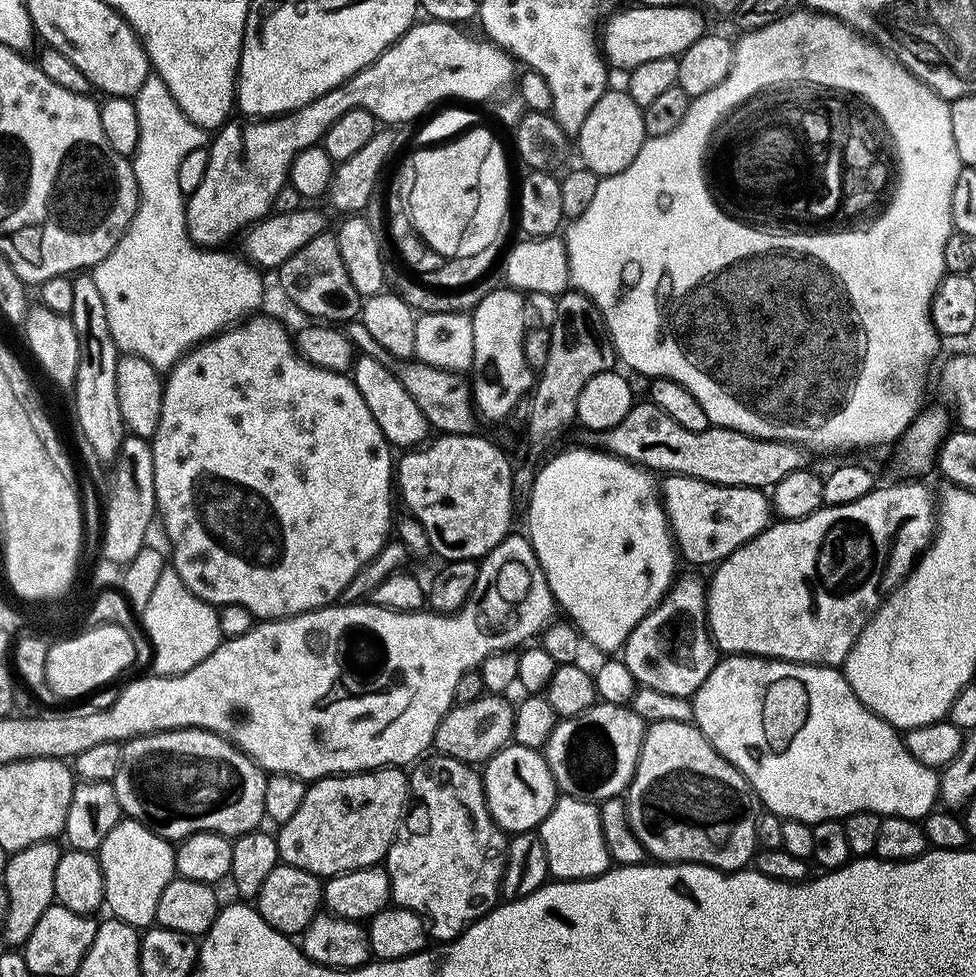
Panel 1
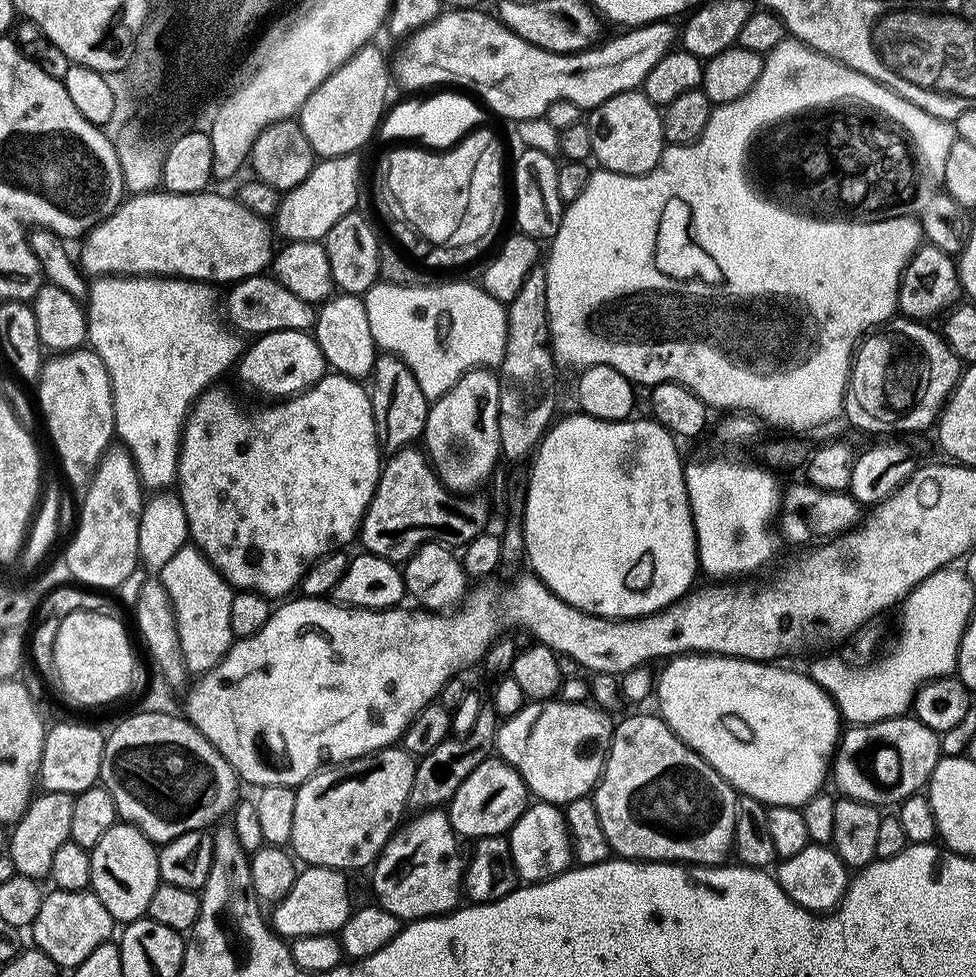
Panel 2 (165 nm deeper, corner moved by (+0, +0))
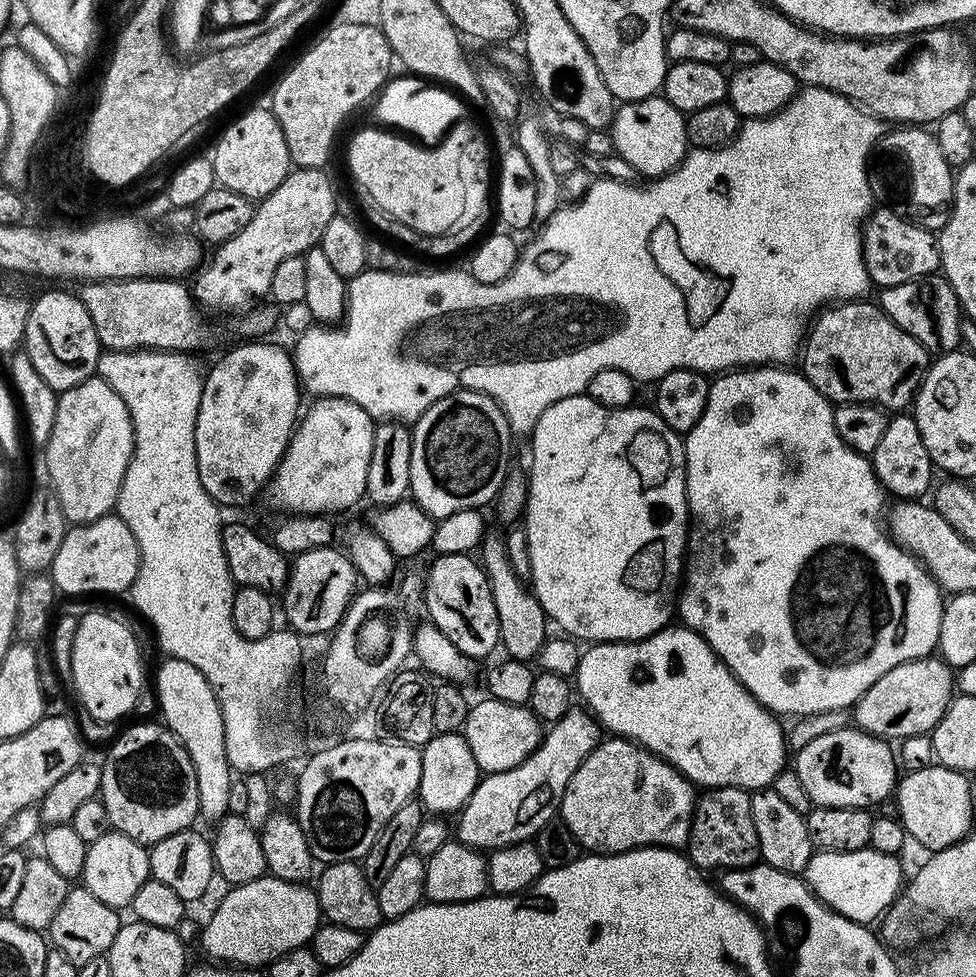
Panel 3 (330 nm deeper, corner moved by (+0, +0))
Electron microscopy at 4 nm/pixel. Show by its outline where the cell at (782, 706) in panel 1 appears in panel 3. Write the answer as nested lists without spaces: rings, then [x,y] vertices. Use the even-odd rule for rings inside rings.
[[[665,626],[644,640],[596,642],[585,647],[588,649],[583,649],[574,677],[575,691],[579,699],[584,699],[583,707],[607,731],[609,728],[613,737],[635,740],[640,747],[668,761],[693,785],[701,784],[701,789],[755,790],[775,785],[776,775],[786,768],[781,721],[742,687],[694,629],[672,627]]]

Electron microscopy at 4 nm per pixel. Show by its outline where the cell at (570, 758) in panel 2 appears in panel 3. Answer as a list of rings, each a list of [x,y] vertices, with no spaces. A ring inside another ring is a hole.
[[[483,699],[469,707],[462,733],[481,773],[508,771],[523,762],[539,746],[542,737],[541,721],[525,705]]]

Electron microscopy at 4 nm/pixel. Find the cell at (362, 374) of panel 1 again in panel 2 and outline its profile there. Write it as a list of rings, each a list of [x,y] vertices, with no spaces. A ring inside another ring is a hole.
[[[333,294],[329,300],[325,300],[319,305],[316,314],[314,335],[333,373],[359,381],[371,377],[378,349],[374,342],[374,334],[370,334],[370,318],[361,297]]]

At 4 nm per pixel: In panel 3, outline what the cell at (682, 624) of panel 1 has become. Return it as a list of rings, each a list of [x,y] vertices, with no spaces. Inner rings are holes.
[[[574,706],[570,711],[552,724],[541,737],[541,741],[535,751],[531,752],[518,766],[508,771],[500,771],[485,775],[466,805],[459,811],[458,824],[454,834],[457,841],[479,851],[492,852],[507,845],[527,843],[538,836],[543,828],[559,811],[562,794],[573,777],[578,766],[597,747],[602,738],[602,728],[599,721],[582,706]]]

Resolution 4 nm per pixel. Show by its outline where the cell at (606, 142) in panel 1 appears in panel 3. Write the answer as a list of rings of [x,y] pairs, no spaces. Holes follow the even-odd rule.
[[[657,94],[629,104],[621,103],[610,125],[615,155],[621,156],[644,178],[659,178],[673,172],[690,151],[686,134],[686,116],[663,95]]]

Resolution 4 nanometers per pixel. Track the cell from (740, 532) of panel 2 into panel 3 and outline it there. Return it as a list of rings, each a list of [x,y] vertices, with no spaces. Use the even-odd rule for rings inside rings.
[[[753,366],[753,367],[750,367],[750,368],[742,368],[742,369],[739,369],[739,370],[729,370],[729,371],[727,371],[727,372],[725,372],[725,373],[723,373],[723,374],[720,374],[720,375],[717,375],[717,376],[716,376],[716,377],[715,377],[715,379],[713,379],[713,380],[712,380],[712,381],[711,381],[711,383],[709,383],[709,386],[708,386],[708,397],[707,397],[707,398],[706,398],[706,410],[702,410],[702,418],[698,418],[698,422],[697,422],[697,423],[696,423],[696,425],[695,425],[695,426],[694,426],[694,427],[692,427],[692,428],[691,428],[691,429],[690,429],[690,431],[689,431],[689,432],[687,432],[687,434],[686,434],[686,435],[685,435],[685,436],[684,436],[684,437],[683,437],[683,442],[684,442],[684,473],[685,473],[685,474],[686,474],[686,490],[687,490],[687,491],[688,491],[688,519],[689,519],[689,521],[690,521],[690,523],[689,523],[689,525],[688,525],[688,546],[687,546],[687,549],[686,549],[686,563],[685,563],[685,565],[684,565],[684,567],[683,567],[683,569],[682,569],[682,587],[681,587],[681,588],[680,588],[680,589],[679,589],[679,592],[678,592],[678,616],[681,616],[681,618],[682,618],[682,619],[684,619],[684,620],[681,620],[681,621],[682,621],[682,624],[683,624],[683,627],[685,627],[685,628],[692,628],[692,629],[694,629],[694,631],[696,631],[696,633],[698,633],[698,634],[699,634],[699,636],[701,636],[701,637],[702,637],[702,639],[703,639],[703,640],[704,640],[704,641],[705,641],[705,642],[706,642],[706,643],[708,643],[708,645],[709,645],[709,646],[710,646],[710,647],[711,647],[711,648],[712,648],[712,649],[713,649],[713,650],[714,650],[714,654],[715,654],[715,655],[716,655],[716,656],[717,656],[717,658],[718,658],[718,659],[720,659],[720,661],[721,661],[721,662],[723,662],[723,664],[725,664],[725,665],[726,665],[726,667],[727,667],[727,668],[728,668],[728,669],[730,669],[730,671],[731,671],[731,672],[732,672],[732,673],[733,673],[733,674],[735,674],[735,676],[736,676],[736,680],[737,680],[737,681],[738,681],[738,682],[739,682],[739,683],[740,683],[740,684],[741,684],[741,685],[742,685],[742,687],[744,687],[744,688],[745,688],[745,690],[747,690],[747,691],[748,691],[748,692],[749,692],[749,693],[750,693],[750,695],[751,695],[751,696],[752,696],[752,697],[753,697],[753,698],[754,698],[754,699],[756,699],[756,701],[757,701],[757,702],[758,702],[758,703],[759,703],[759,704],[760,704],[760,705],[761,705],[761,706],[763,706],[763,707],[764,707],[764,708],[767,708],[767,709],[768,709],[768,711],[769,711],[769,712],[771,712],[771,713],[773,713],[773,714],[775,714],[775,715],[776,715],[776,716],[777,716],[777,717],[780,717],[780,718],[785,718],[785,717],[784,717],[784,716],[816,716],[816,715],[818,715],[818,714],[819,714],[819,712],[836,712],[836,711],[838,711],[838,710],[839,710],[839,708],[846,708],[846,710],[848,710],[848,709],[851,709],[851,708],[852,708],[852,707],[853,707],[853,705],[854,705],[854,704],[855,704],[855,703],[856,703],[856,701],[857,701],[857,700],[858,700],[858,699],[859,699],[859,697],[860,697],[860,696],[862,696],[862,695],[864,695],[864,694],[866,694],[866,690],[868,690],[868,689],[870,689],[870,686],[872,686],[872,685],[873,685],[873,684],[874,684],[874,682],[877,682],[877,680],[878,680],[878,678],[880,678],[880,677],[881,677],[881,676],[882,676],[882,674],[886,674],[886,672],[887,672],[887,671],[888,671],[888,670],[893,670],[893,668],[894,668],[894,666],[898,666],[898,664],[899,664],[899,663],[906,663],[906,662],[910,662],[910,661],[911,661],[911,660],[912,660],[912,659],[922,659],[922,658],[924,658],[924,657],[927,657],[927,656],[928,656],[928,655],[929,655],[929,653],[931,653],[931,652],[932,652],[932,651],[933,651],[933,649],[935,649],[935,648],[936,648],[936,647],[937,647],[937,645],[939,645],[939,643],[940,643],[940,627],[941,627],[941,626],[942,626],[942,610],[943,610],[943,609],[944,609],[944,601],[945,601],[945,597],[944,597],[944,596],[943,596],[943,595],[942,595],[942,589],[941,589],[941,587],[940,587],[940,585],[939,585],[939,584],[937,584],[937,583],[936,583],[936,581],[935,581],[935,580],[933,580],[933,578],[932,578],[932,576],[931,576],[931,574],[930,574],[930,573],[928,573],[928,572],[927,572],[927,570],[925,570],[925,568],[924,568],[924,566],[923,566],[923,564],[921,564],[921,563],[920,563],[920,561],[919,561],[919,560],[917,560],[917,559],[916,559],[916,557],[914,557],[914,556],[911,556],[911,554],[910,554],[910,553],[908,553],[908,552],[906,552],[906,551],[904,551],[904,549],[903,549],[903,548],[901,548],[901,547],[900,547],[900,545],[899,545],[899,544],[897,544],[897,543],[895,543],[895,542],[894,542],[894,541],[893,541],[893,539],[892,539],[892,537],[891,537],[891,535],[889,535],[889,533],[888,533],[888,532],[887,532],[887,531],[886,531],[886,528],[885,528],[885,525],[884,525],[884,524],[883,524],[883,523],[882,523],[882,513],[883,513],[883,512],[884,512],[884,511],[885,511],[885,508],[886,508],[886,503],[885,503],[885,504],[884,504],[884,500],[885,500],[885,501],[886,501],[886,493],[885,493],[885,491],[884,491],[884,489],[883,489],[883,488],[881,488],[881,487],[880,487],[880,483],[879,483],[879,482],[878,482],[878,478],[877,478],[877,477],[876,477],[876,475],[875,475],[875,474],[874,474],[874,470],[873,470],[873,469],[872,469],[872,462],[871,462],[871,459],[869,459],[869,457],[868,457],[868,456],[867,456],[867,455],[865,455],[865,453],[863,453],[863,452],[856,452],[856,451],[855,451],[855,450],[854,450],[854,449],[852,449],[852,447],[851,447],[851,446],[850,446],[850,445],[849,445],[849,444],[848,444],[848,443],[846,443],[846,442],[845,442],[845,441],[844,441],[844,440],[843,440],[843,438],[841,438],[841,437],[840,437],[840,435],[839,435],[839,434],[838,434],[838,430],[837,430],[837,429],[836,429],[836,427],[835,427],[835,426],[834,426],[834,422],[833,422],[833,421],[832,421],[832,413],[833,413],[833,411],[834,411],[834,408],[833,408],[833,405],[832,405],[832,404],[831,404],[831,403],[830,403],[830,401],[828,401],[828,400],[827,400],[827,399],[826,399],[826,398],[825,398],[825,397],[824,397],[824,395],[822,395],[822,393],[821,393],[821,392],[819,392],[819,390],[817,390],[817,388],[815,388],[815,386],[814,386],[814,385],[812,385],[812,384],[811,384],[811,382],[810,382],[810,381],[809,381],[809,380],[807,380],[807,379],[806,379],[806,377],[805,377],[805,376],[804,376],[804,374],[803,374],[803,371],[800,371],[800,370],[796,370],[796,372],[791,372],[791,371],[792,371],[792,370],[793,370],[793,369],[792,369],[792,368],[791,368],[791,367],[788,367],[788,366]]]

